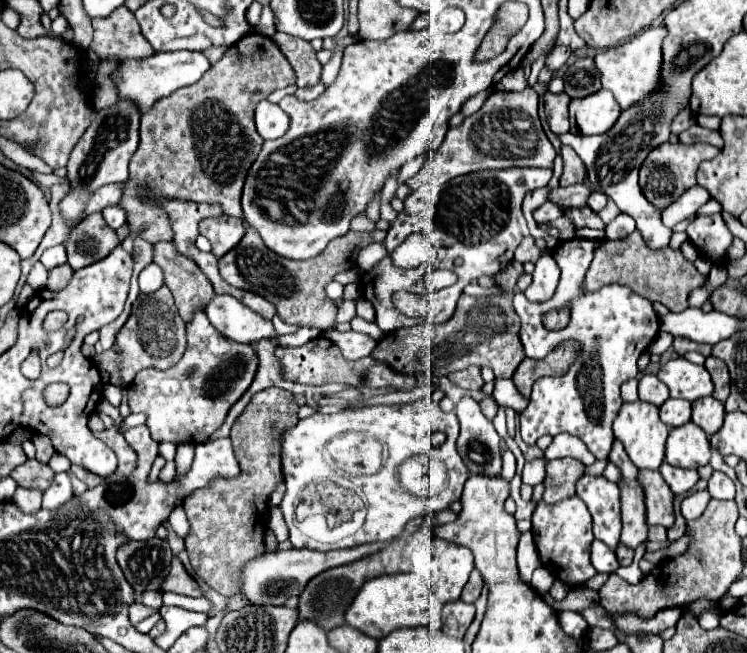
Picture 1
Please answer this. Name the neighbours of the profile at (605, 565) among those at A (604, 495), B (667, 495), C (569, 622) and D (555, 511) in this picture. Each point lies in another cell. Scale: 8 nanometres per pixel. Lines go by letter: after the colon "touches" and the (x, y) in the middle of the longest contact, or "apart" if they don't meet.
A: touches (605, 544)
B: apart
C: apart
D: touches (590, 557)

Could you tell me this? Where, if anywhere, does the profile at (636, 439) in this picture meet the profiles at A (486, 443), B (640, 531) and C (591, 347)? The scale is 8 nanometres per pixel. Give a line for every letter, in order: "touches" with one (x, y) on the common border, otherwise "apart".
A: apart
B: touches (627, 453)
C: touches (614, 419)

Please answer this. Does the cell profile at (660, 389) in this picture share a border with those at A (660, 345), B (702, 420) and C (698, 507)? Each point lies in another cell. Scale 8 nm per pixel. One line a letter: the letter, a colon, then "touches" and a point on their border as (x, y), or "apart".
A: apart
B: apart
C: apart

